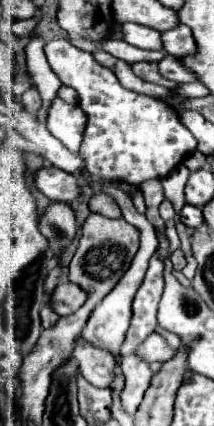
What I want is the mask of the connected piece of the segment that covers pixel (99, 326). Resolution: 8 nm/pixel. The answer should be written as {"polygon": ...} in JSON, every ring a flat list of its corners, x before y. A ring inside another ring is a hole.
{"polygon":[[91,179,89,185,91,185,97,193,113,195,113,199,117,199,117,203,119,203,119,207,121,207,121,211,123,211,123,219,141,231,141,247,139,247,139,251,137,251,137,255,135,255,131,267,129,267,127,273,121,277,121,281,113,287,113,291,93,309,93,313,91,313,91,317,89,317,87,325,85,325,85,329,83,329,83,333,81,333,81,337,83,337,87,343,91,343,93,347,105,349,105,351,109,351,109,353,115,355,115,353,119,353,119,349,121,349,121,345,123,345,123,341,125,341,125,333,127,333,129,323,131,323,131,303,133,303,133,297,135,297,137,289,139,289,141,283,143,283,143,277,145,277,145,271,147,271,147,263,149,263,151,255,157,251,159,241,157,241,157,235,155,235,153,225,147,221,145,215,139,215,139,213,137,213,137,209,133,207,133,201,131,201,121,189,117,189,113,183,103,185,99,179]]}

